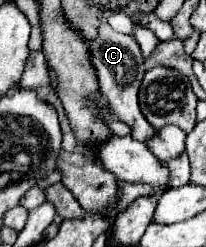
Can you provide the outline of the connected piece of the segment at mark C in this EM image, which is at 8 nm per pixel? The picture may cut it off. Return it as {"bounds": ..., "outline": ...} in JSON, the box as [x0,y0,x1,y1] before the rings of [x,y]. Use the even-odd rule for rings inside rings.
{"bounds":[88,22,154,142],"outline":[[[106,22],[98,28],[96,38],[88,42],[88,50],[90,50],[92,68],[96,70],[96,76],[98,76],[100,92],[108,100],[114,116],[118,116],[122,122],[132,126],[132,138],[134,140],[146,142],[154,134],[154,128],[150,126],[150,122],[142,116],[142,112],[138,108],[138,86],[140,86],[142,76],[146,72],[144,70],[144,56],[140,52],[138,42],[132,36],[114,32],[110,28],[110,24]]]}

